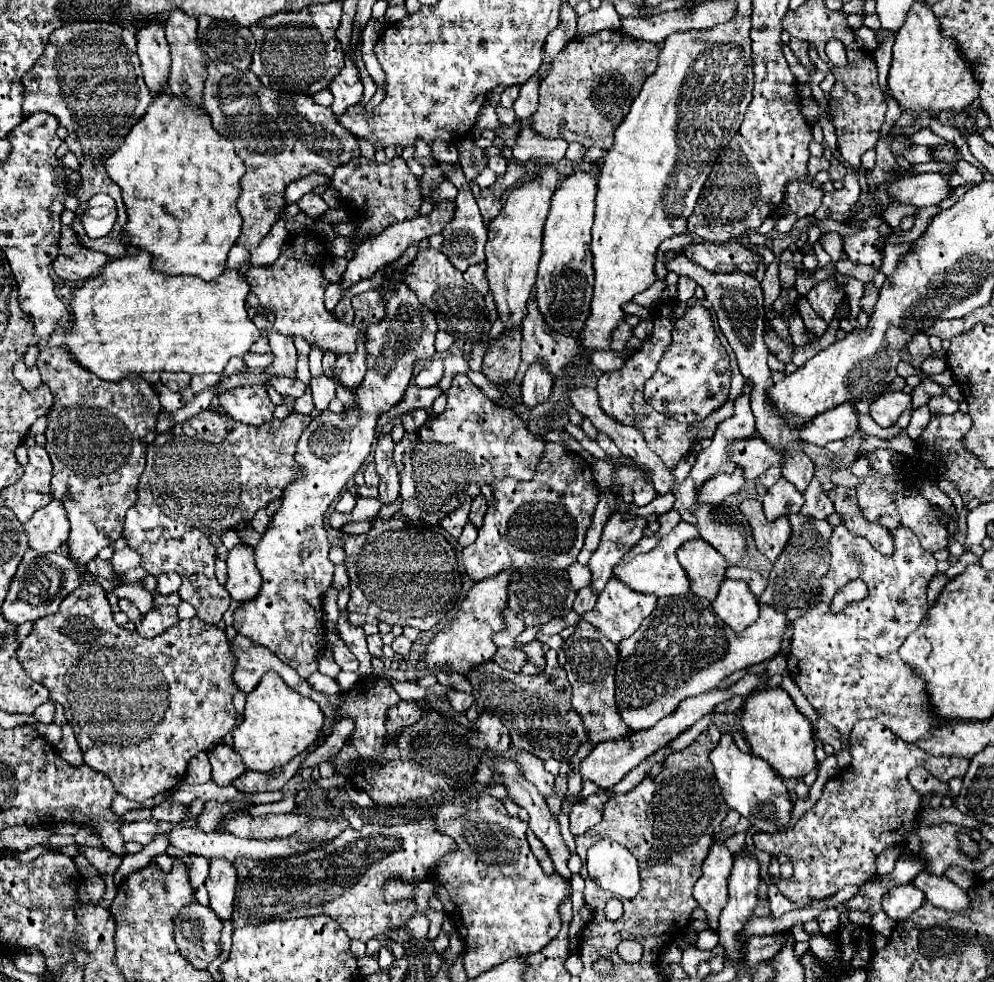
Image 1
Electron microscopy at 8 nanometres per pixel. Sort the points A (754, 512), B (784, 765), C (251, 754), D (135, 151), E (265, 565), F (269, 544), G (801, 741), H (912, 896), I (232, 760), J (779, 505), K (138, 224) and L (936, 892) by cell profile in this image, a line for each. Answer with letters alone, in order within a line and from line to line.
A
B G
C
D K
E F
H
I
J
L

